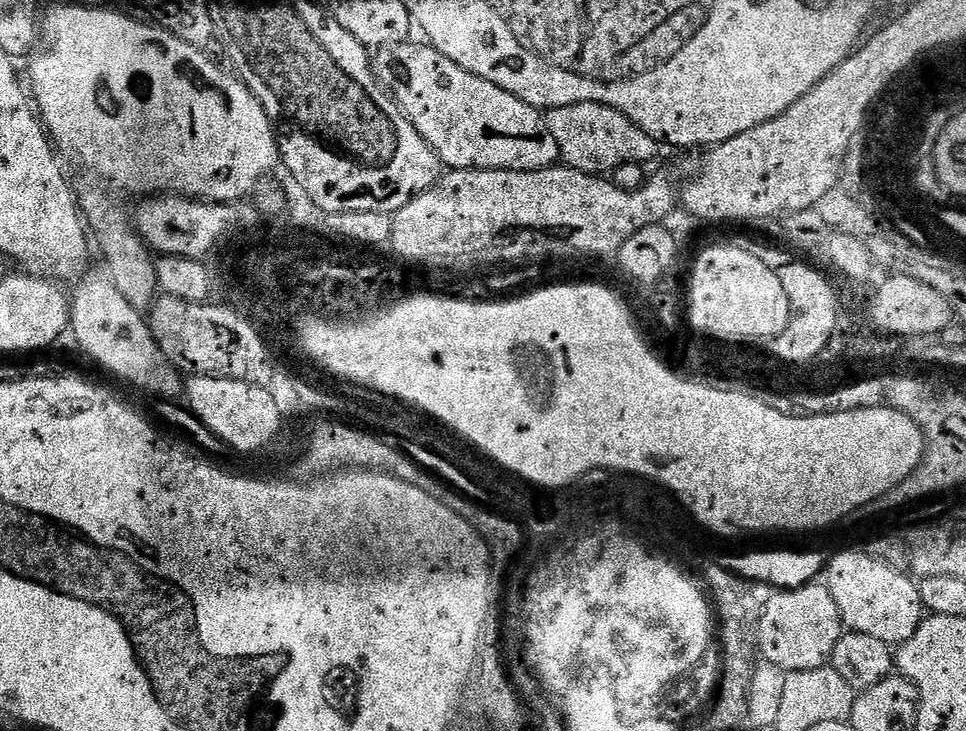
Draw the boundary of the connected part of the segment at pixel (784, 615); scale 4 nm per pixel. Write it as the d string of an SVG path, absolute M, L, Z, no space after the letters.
M813 582L803 588L788 590L785 597L773 605L772 612L764 619L765 646L762 656L785 673L816 671L825 667L834 654L842 635L840 611L823 583Z

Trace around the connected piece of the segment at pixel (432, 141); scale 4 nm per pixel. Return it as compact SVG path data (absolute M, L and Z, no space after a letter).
M412 43L391 44L375 53L376 80L395 100L400 113L412 123L414 130L418 130L418 134L422 134L425 142L434 149L441 165L452 170L481 168L533 172L554 168L561 163L558 142L554 142L554 134L550 134L550 126L541 109L522 102L522 98L514 98L514 94L502 90L502 86L494 86L494 82L486 82L486 78L462 70L462 66L450 62L446 54L431 44Z

